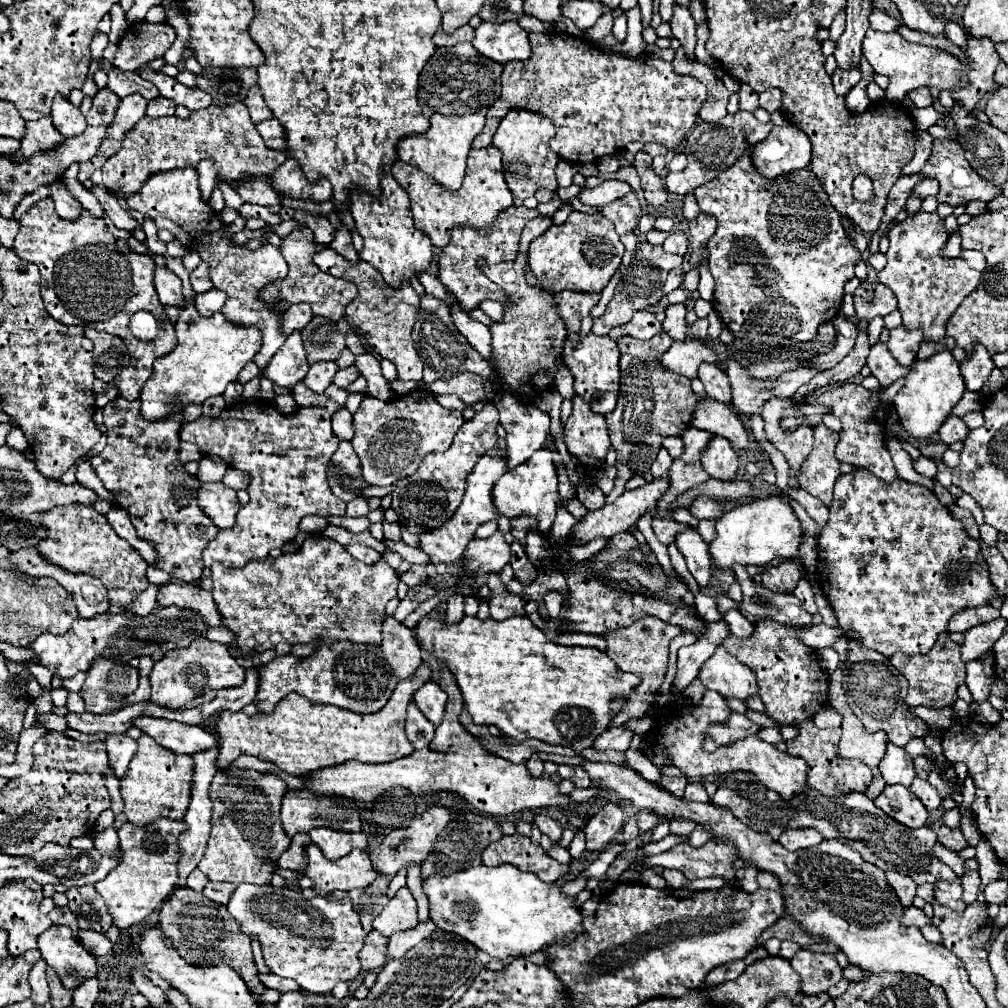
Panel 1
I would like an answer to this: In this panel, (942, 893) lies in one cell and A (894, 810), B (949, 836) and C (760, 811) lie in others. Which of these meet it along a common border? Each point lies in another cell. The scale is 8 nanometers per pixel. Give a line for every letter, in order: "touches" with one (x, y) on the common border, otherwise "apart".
A: apart
B: apart
C: touches (947, 880)

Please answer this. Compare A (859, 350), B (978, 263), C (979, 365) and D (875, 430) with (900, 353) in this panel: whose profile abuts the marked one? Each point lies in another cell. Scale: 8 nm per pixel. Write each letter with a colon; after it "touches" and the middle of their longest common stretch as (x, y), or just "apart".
A: apart
B: touches (915, 328)
C: apart
D: apart

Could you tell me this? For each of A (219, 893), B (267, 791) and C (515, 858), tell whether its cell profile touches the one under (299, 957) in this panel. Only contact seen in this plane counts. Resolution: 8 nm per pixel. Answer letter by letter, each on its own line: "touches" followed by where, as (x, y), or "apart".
A: touches (231, 895)
B: touches (253, 884)
C: apart

